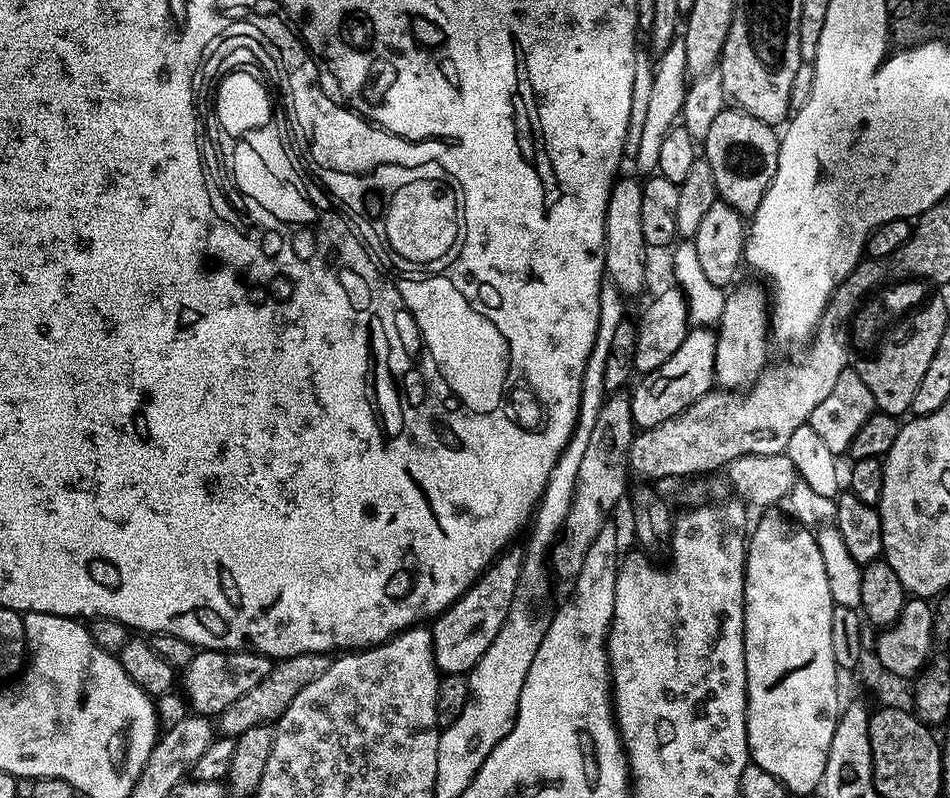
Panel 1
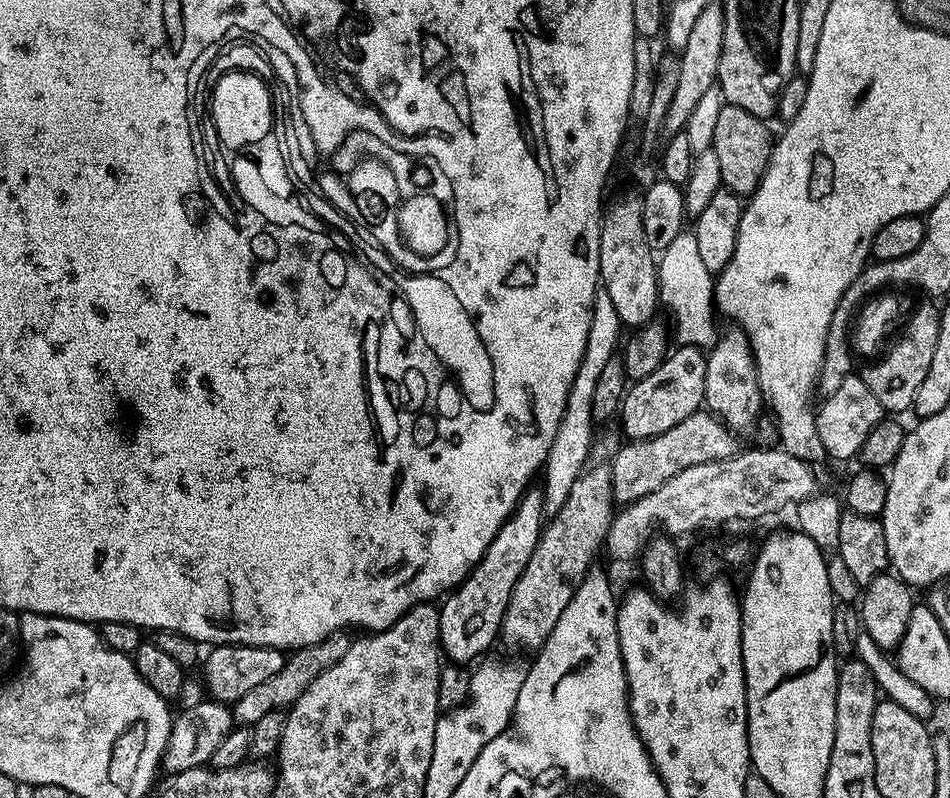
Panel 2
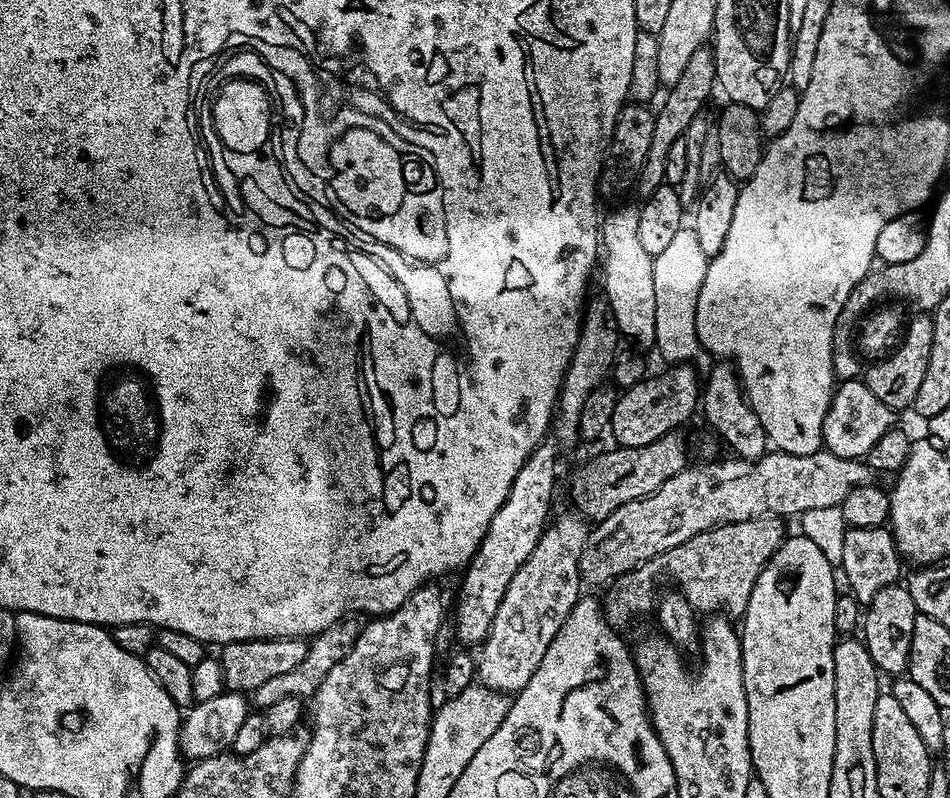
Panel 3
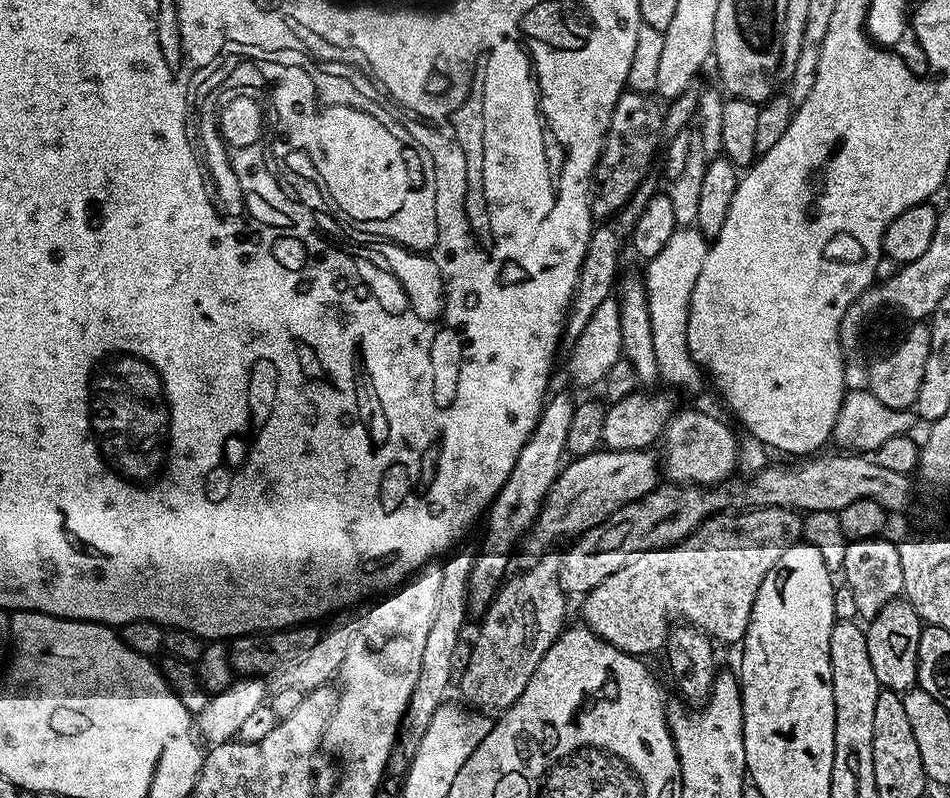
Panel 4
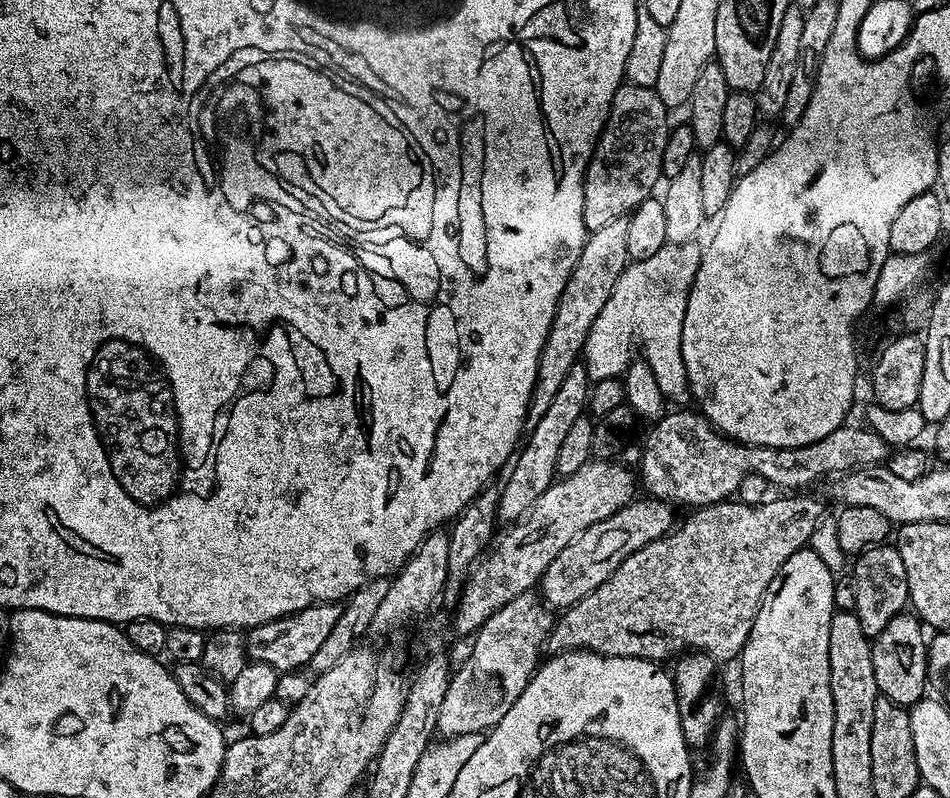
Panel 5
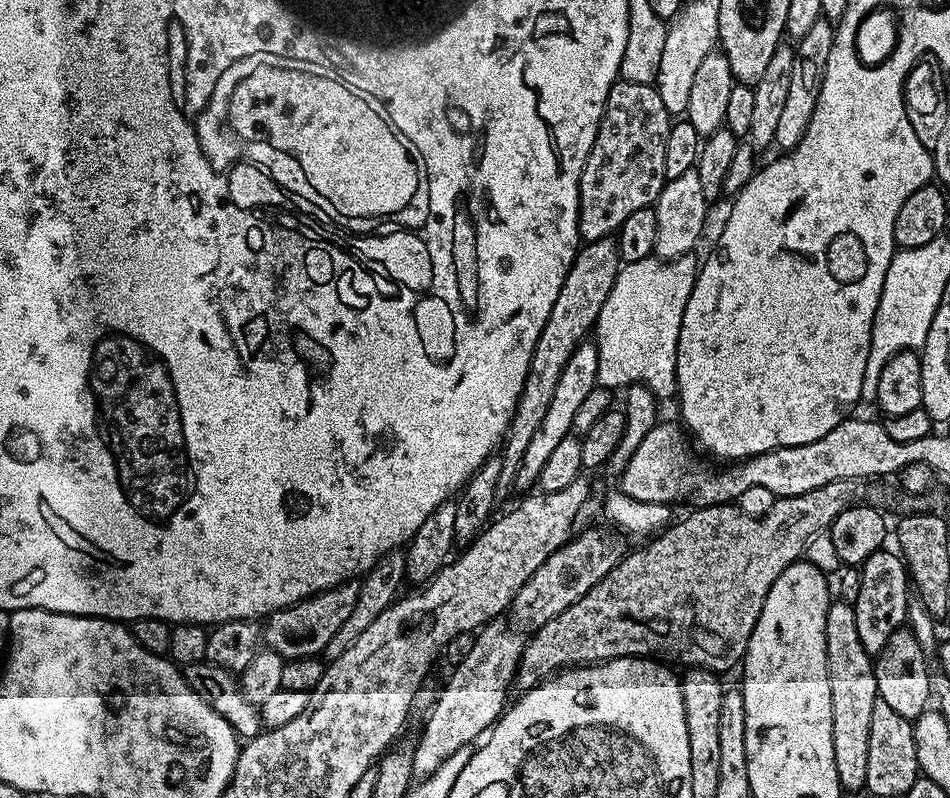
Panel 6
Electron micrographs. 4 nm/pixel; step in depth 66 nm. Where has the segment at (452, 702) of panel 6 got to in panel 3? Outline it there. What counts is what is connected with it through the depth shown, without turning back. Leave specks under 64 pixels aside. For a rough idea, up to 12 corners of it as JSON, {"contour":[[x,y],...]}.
{"contour":[[557,515],[518,566],[476,676],[521,692],[580,601],[590,524]]}

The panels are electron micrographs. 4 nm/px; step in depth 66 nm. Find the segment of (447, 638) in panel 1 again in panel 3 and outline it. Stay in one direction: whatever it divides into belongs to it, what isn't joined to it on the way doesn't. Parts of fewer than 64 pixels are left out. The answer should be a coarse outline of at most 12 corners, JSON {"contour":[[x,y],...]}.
{"contour":[[555,439],[514,477],[459,577],[456,636],[483,644],[553,515]]}

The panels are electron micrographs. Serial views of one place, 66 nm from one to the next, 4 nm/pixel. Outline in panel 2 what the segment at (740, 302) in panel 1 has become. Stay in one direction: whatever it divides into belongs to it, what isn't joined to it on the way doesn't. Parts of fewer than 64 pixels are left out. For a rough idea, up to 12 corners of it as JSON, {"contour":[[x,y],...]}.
{"contour":[[745,332],[707,353],[703,407],[743,434],[762,409]]}

